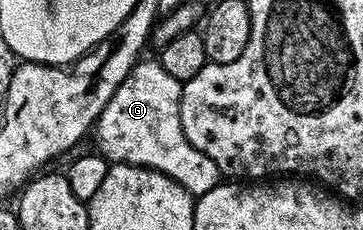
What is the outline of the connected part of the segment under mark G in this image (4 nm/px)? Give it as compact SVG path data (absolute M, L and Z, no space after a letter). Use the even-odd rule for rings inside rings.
M142 59L119 83L119 91L111 95L111 103L103 107L97 117L95 134L102 157L110 163L142 165L175 179L194 198L222 184L219 167L203 151L191 147L187 135L183 135L183 123L179 119L182 82L163 71L160 60Z

